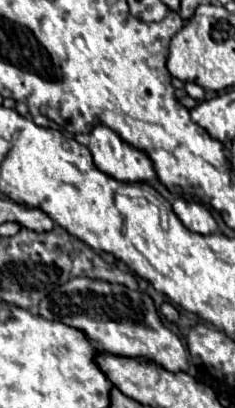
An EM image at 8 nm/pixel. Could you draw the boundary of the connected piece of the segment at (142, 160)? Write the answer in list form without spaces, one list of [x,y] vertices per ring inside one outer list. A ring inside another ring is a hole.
[[[97,125],[89,133],[89,151],[95,165],[123,183],[149,183],[157,179],[153,161],[141,149],[129,145],[107,125]]]

